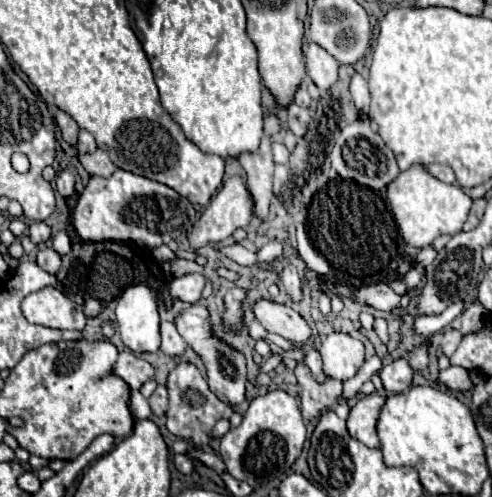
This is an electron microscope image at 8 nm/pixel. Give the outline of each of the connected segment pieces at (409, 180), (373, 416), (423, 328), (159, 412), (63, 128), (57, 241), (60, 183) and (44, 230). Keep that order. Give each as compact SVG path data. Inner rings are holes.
M412 166L410 170L400 172L398 178L388 184L385 202L396 218L404 242L414 248L426 248L442 234L452 236L460 232L472 206L472 198L458 184L438 182L424 166Z
M380 394L362 396L354 408L350 408L350 414L346 418L346 428L352 438L360 440L368 448L380 448L378 434L376 434L376 422L382 408L382 402L386 402Z
M463 302L450 304L444 312L436 316L418 316L414 323L414 331L419 335L432 335L449 326L463 310Z
M158 386L156 392L150 396L150 408L152 408L152 414L156 414L156 416L164 416L166 414L166 410L168 410L166 386Z
M56 110L54 120L56 120L56 124L58 124L60 132L62 132L62 138L64 138L70 146L76 146L76 142L78 142L78 130L80 130L78 124L76 124L66 112L62 112L62 110Z
M58 232L54 238L52 238L52 248L58 252L58 254L70 254L72 251L72 242L68 238L66 232Z
M68 170L58 172L58 176L56 176L56 190L58 190L64 198L68 198L68 196L74 194L74 176L72 176Z
M32 222L28 228L28 236L34 244L42 244L50 238L50 226L46 222Z

